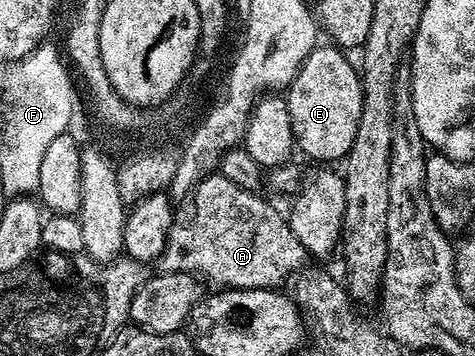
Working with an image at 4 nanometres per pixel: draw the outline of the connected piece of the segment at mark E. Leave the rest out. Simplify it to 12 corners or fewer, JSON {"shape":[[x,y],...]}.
{"shape":[[313,48],[285,89],[299,153],[341,161],[362,113],[360,72]]}

